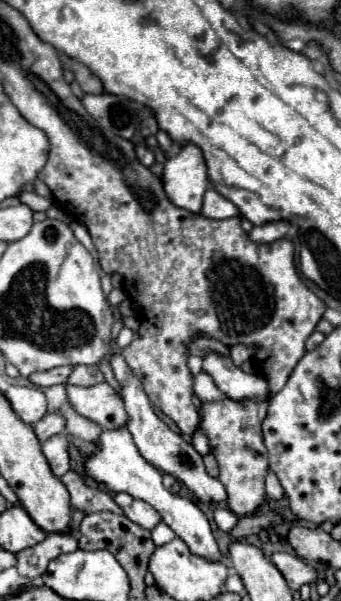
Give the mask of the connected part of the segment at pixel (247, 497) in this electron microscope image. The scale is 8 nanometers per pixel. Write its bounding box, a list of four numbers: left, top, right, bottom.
[202,401,268,515]

